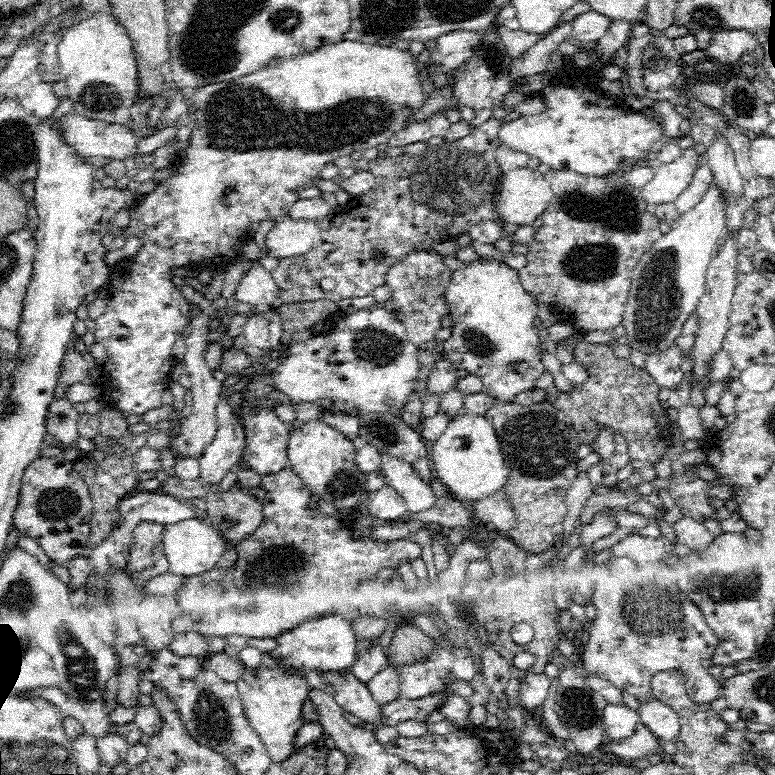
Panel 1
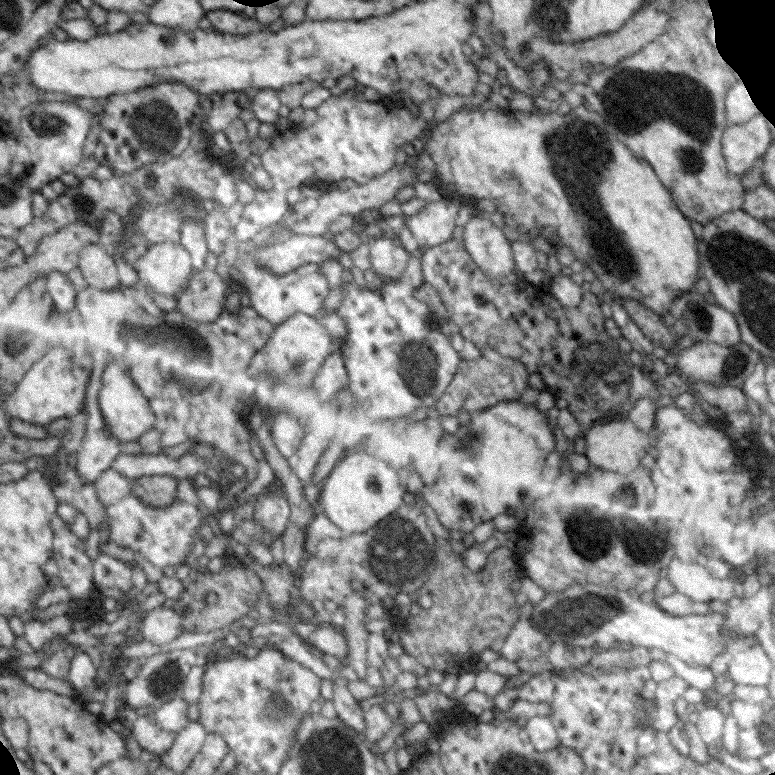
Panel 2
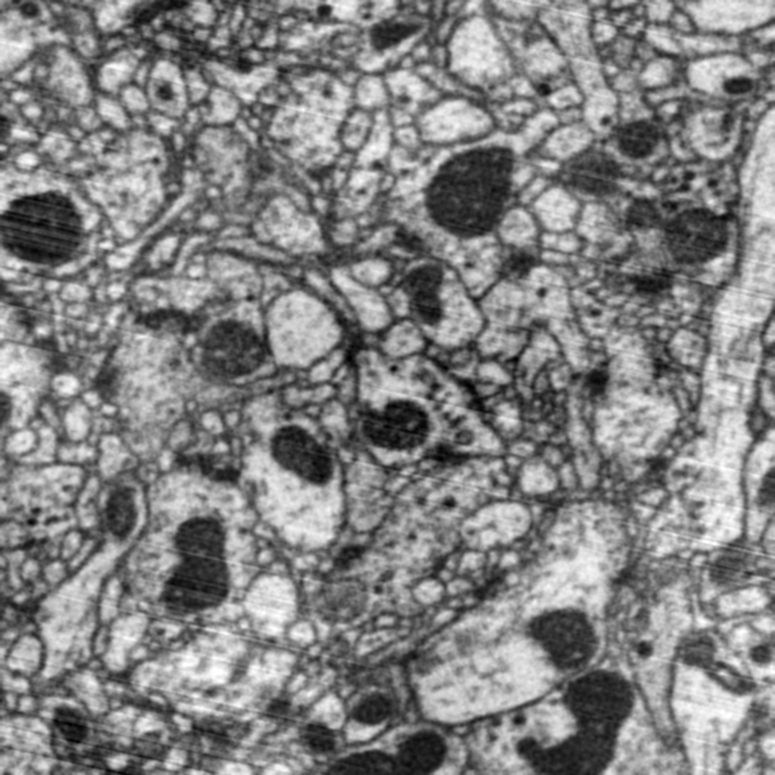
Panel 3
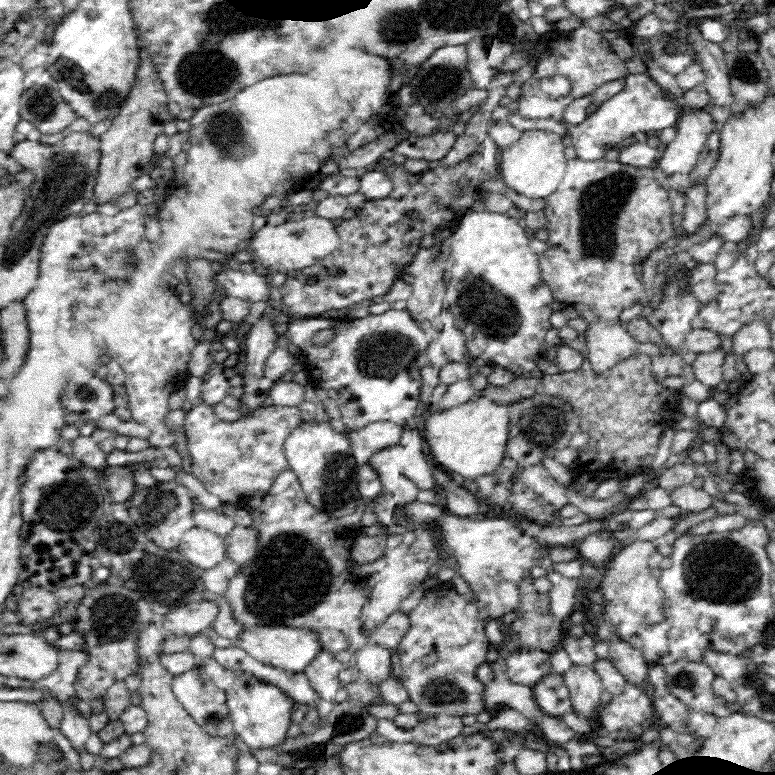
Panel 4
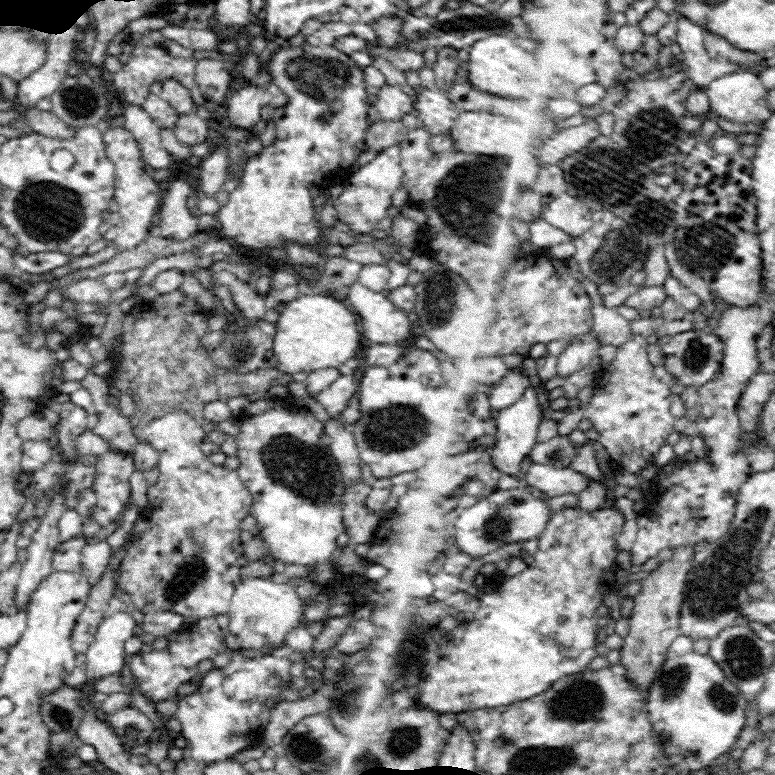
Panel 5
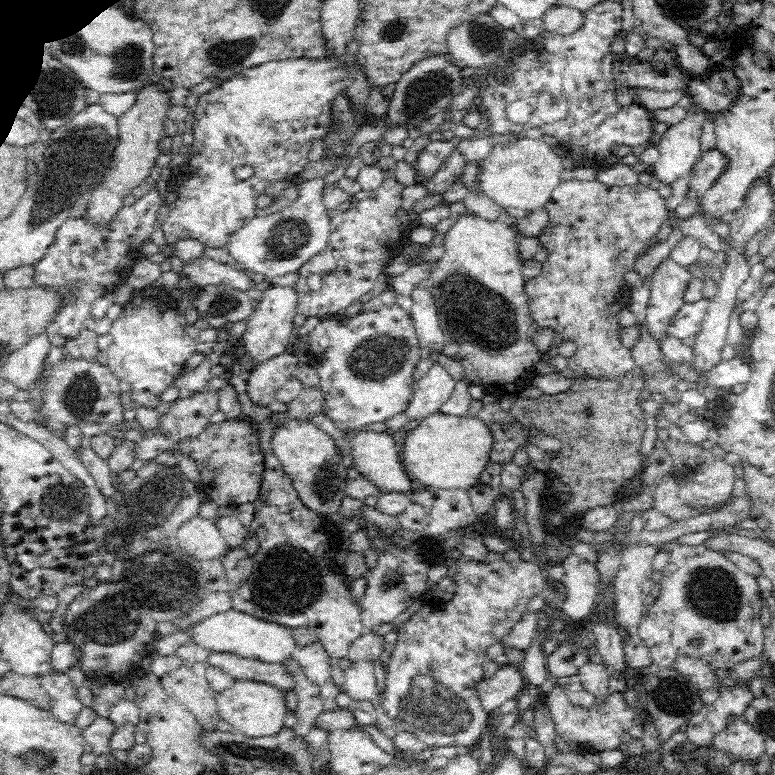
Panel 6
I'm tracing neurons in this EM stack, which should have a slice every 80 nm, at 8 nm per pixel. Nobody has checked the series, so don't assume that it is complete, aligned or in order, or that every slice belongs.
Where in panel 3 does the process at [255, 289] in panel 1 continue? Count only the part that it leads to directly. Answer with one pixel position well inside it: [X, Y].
[536, 479]

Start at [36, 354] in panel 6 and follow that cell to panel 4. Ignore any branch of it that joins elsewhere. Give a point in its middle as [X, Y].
[16, 331]

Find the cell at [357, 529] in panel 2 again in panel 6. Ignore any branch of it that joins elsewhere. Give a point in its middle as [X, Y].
[448, 452]

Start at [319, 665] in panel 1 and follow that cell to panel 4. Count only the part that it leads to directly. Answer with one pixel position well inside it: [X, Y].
[290, 649]

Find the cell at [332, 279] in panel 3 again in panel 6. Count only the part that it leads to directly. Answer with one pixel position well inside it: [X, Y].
[377, 455]

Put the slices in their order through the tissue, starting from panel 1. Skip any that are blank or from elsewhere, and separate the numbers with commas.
1, 2, 3, 4, 5, 6

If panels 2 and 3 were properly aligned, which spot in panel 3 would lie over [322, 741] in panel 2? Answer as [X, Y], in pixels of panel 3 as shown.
[65, 228]

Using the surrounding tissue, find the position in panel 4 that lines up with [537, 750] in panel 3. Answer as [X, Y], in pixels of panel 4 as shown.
[273, 28]

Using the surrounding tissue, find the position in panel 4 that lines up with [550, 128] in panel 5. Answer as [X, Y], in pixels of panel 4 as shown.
[215, 633]

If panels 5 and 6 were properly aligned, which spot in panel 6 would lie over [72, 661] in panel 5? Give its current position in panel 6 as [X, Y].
[716, 141]

